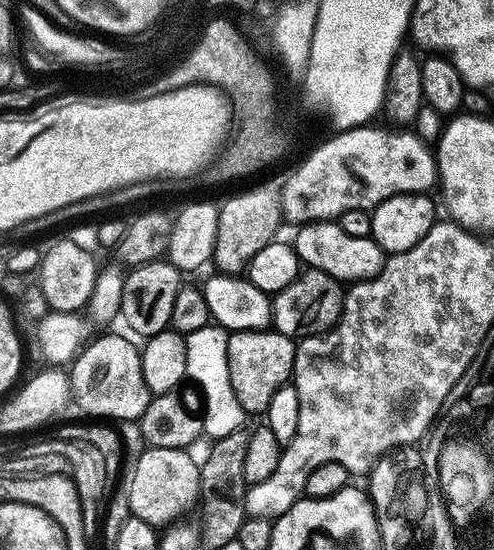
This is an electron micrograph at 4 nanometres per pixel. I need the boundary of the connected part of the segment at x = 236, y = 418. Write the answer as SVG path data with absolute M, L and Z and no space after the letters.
M214 322L201 326L201 330L186 333L187 338L187 374L199 383L203 396L207 399L207 413L201 419L206 435L211 438L227 436L244 427L245 413L233 388L229 372L229 333L226 328Z

